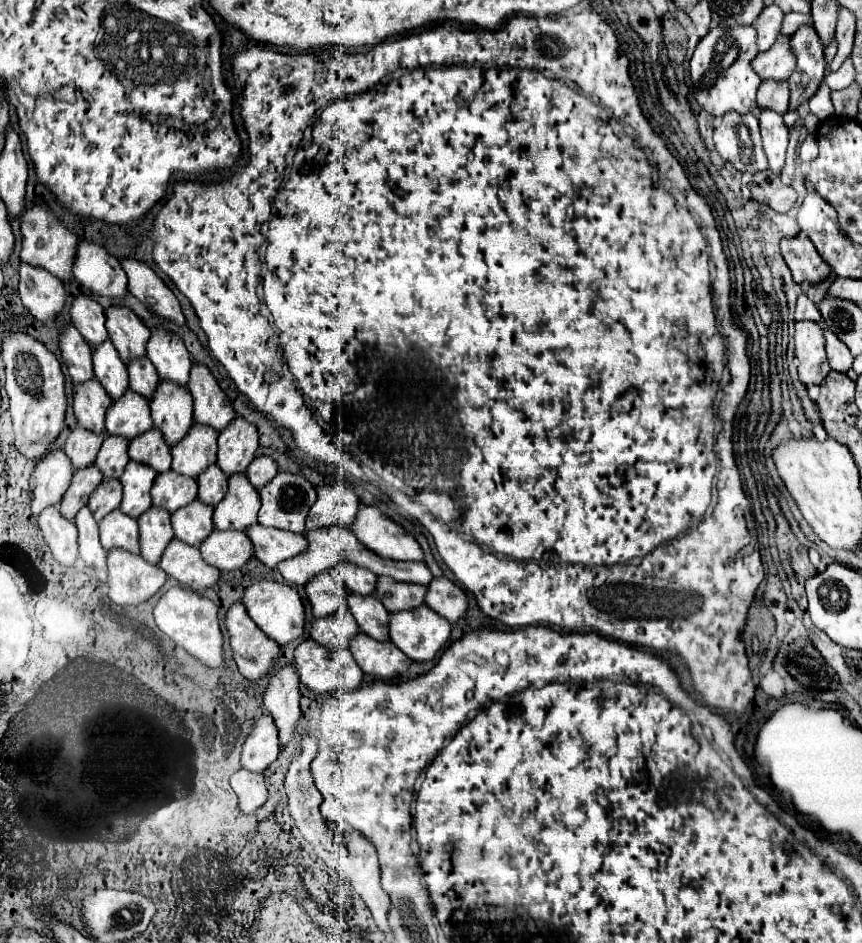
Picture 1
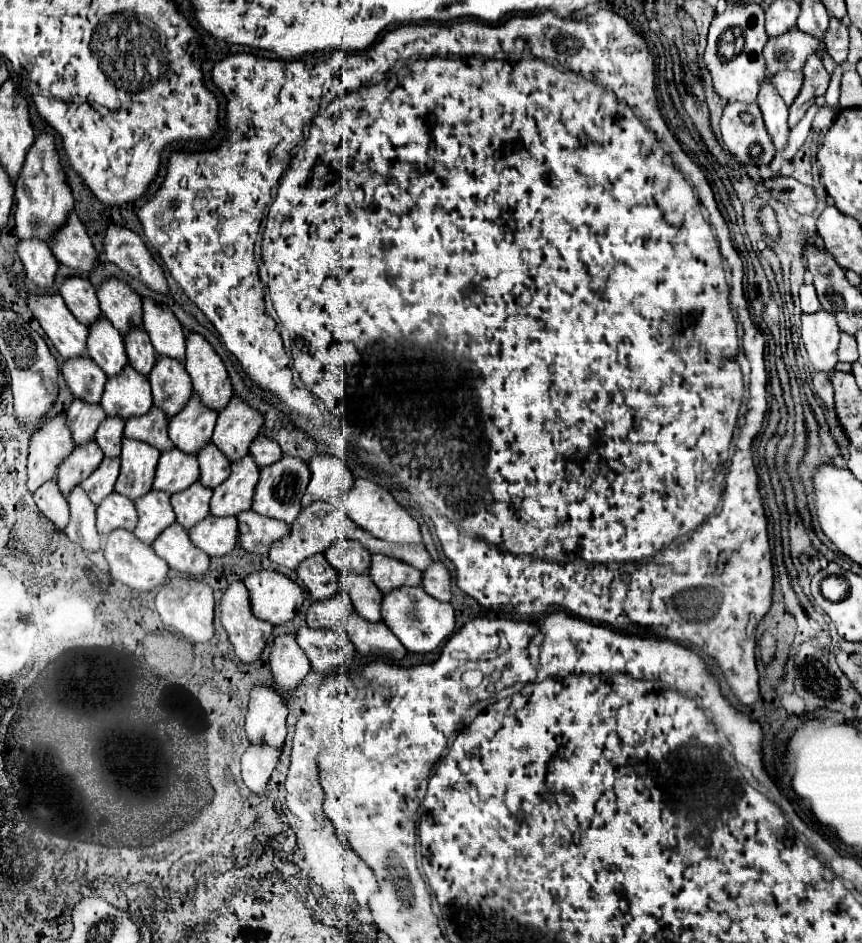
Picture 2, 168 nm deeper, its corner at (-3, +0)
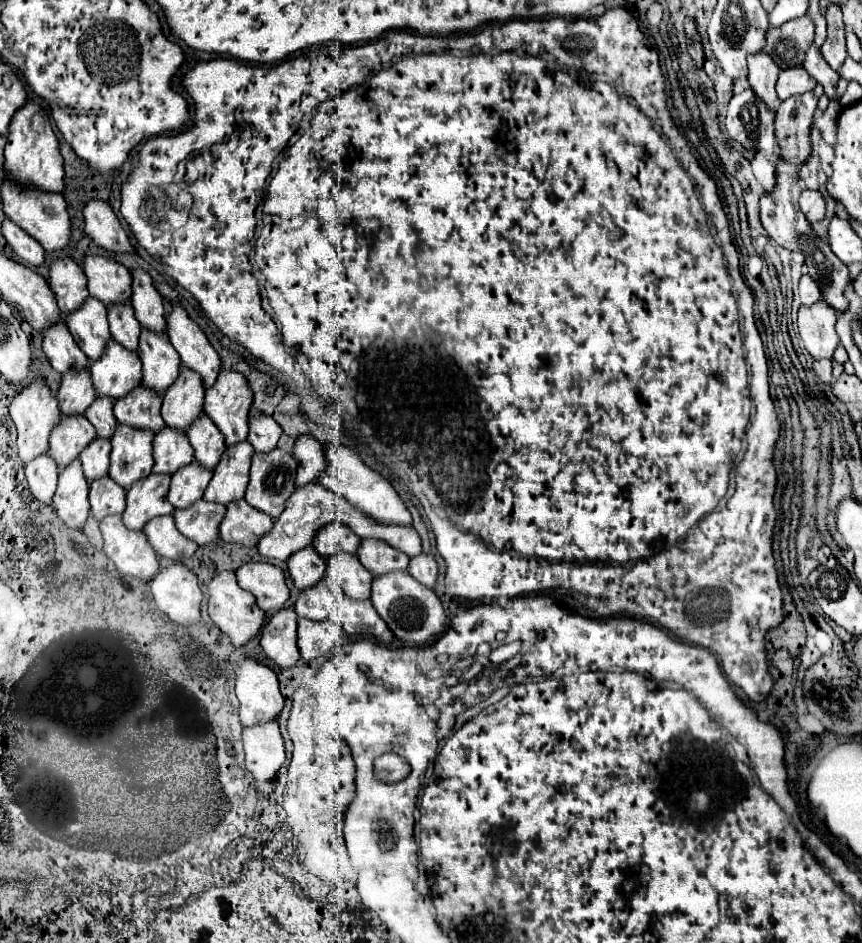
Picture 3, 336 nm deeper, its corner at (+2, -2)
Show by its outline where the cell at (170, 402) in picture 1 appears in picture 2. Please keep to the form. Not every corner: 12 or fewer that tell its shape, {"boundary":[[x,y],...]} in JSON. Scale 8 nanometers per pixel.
{"boundary":[[157,357],[149,383],[169,417],[191,397],[183,361]]}

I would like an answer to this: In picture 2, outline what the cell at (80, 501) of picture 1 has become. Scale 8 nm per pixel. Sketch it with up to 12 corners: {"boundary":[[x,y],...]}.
{"boundary":[[95,439],[75,445],[57,469],[57,485],[69,495],[73,485],[105,455]]}

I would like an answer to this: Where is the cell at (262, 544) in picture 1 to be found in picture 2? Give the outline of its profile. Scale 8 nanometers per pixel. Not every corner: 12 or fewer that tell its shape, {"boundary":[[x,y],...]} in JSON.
{"boundary":[[255,511],[237,515],[239,545],[267,555],[289,525]]}

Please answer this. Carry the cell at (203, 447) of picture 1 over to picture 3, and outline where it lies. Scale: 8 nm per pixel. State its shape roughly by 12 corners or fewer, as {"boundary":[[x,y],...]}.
{"boundary":[[180,369],[164,393],[166,427],[186,431],[202,413],[198,373]]}

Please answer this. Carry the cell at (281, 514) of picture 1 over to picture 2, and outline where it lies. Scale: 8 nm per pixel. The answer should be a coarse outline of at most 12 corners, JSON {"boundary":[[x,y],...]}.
{"boundary":[[283,455],[261,469],[253,511],[293,523],[309,467]]}

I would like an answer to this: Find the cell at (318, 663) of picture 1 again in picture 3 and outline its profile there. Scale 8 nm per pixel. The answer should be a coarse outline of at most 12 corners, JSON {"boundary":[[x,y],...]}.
{"boundary":[[298,619],[304,661],[328,657],[342,643],[332,621]]}

